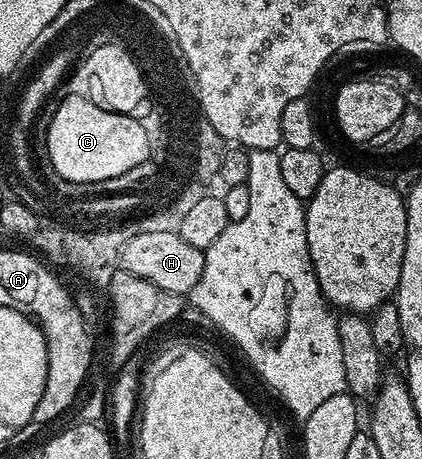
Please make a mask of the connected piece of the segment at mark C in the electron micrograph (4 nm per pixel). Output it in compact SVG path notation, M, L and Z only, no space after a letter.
M71 94L60 103L48 126L45 149L57 175L68 185L100 182L124 174L138 163L143 163L150 154L147 139L147 124L120 112L101 110L85 98Z

